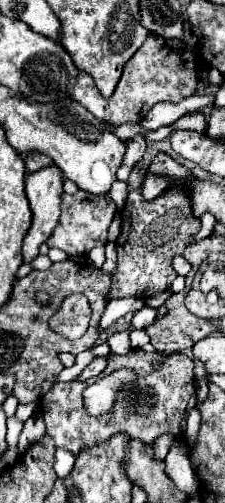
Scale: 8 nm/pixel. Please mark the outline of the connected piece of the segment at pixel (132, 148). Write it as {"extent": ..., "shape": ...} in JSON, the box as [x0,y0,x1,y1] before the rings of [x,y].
{"extent":[118,135,148,181],"shape":[[[136,135],[126,141],[126,155],[124,155],[124,163],[118,171],[118,179],[126,181],[134,169],[134,165],[144,157],[146,149],[148,149],[148,143],[140,135]]]}

